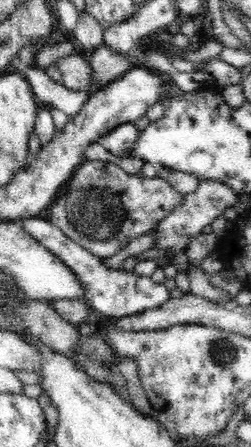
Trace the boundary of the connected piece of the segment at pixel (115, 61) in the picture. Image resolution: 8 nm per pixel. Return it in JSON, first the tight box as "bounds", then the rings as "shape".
{"bounds":[89,45,131,88],"shape":[[[105,45],[99,47],[97,51],[93,52],[89,59],[89,66],[93,72],[93,85],[91,88],[96,88],[99,84],[106,86],[114,82],[117,75],[124,75],[131,67],[131,55],[117,55],[113,53]]]}

